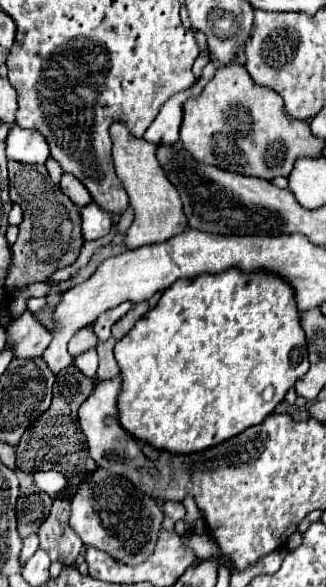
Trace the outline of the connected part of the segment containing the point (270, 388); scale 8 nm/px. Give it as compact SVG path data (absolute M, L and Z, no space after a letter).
M226 270L220 274L202 274L198 278L186 278L172 284L168 290L164 290L160 302L154 308L150 308L148 314L144 314L144 318L140 318L140 322L136 322L136 326L116 344L114 356L122 372L122 390L118 394L118 404L116 404L120 426L136 440L146 442L156 450L168 450L170 454L200 452L234 438L238 432L244 432L250 426L260 424L284 400L286 392L296 384L296 380L308 372L306 338L300 326L300 316L298 316L292 288L278 276L262 274L262 272L242 274L240 270Z

